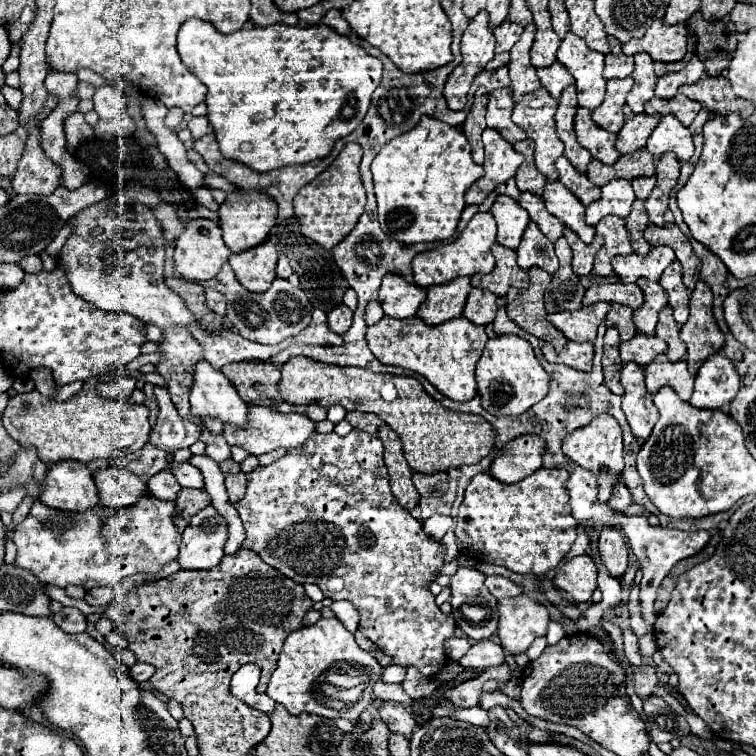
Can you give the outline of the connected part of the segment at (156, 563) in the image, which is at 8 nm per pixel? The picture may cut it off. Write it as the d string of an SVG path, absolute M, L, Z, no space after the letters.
M152 495L140 497L140 501L128 509L100 505L86 513L56 511L36 501L28 517L14 527L12 541L18 549L14 565L32 571L42 585L50 583L62 589L68 585L82 585L86 591L94 587L114 587L120 579L138 571L152 577L178 557L180 533L172 517L174 501L160 501Z

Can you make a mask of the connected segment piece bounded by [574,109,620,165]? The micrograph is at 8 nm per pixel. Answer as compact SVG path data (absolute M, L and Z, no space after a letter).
M578 109L576 119L574 119L574 131L576 131L578 143L584 145L592 153L594 159L610 165L610 163L616 163L616 159L620 157L620 153L614 147L616 135L600 129L592 121L588 109Z

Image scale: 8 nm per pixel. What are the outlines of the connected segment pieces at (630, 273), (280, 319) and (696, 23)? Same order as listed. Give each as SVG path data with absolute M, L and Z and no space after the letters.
M654 247L648 255L640 257L636 253L632 255L620 255L612 259L612 269L620 277L622 283L634 283L640 277L646 277L648 281L658 281L662 271L676 259L674 251L668 247Z
M224 265L214 279L210 279L208 283L200 283L200 285L216 287L226 297L226 303L228 303L226 317L244 339L264 343L264 345L274 345L288 337L298 335L304 327L310 325L312 307L310 307L304 291L300 287L290 285L284 279L274 279L272 287L264 293L250 293L234 279L234 271L230 269L230 265Z
M698 13L696 17L692 17L688 21L688 27L692 31L696 31L696 37L698 37L696 55L706 65L706 73L720 75L730 65L734 49L738 45L736 31L732 29L732 23L730 21L708 23Z

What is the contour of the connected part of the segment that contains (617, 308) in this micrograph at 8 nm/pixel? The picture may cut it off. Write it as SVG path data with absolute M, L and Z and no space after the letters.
M612 303L608 315L606 315L606 327L616 327L620 331L620 339L628 341L636 335L636 327L632 321L632 309L624 307L620 303Z

